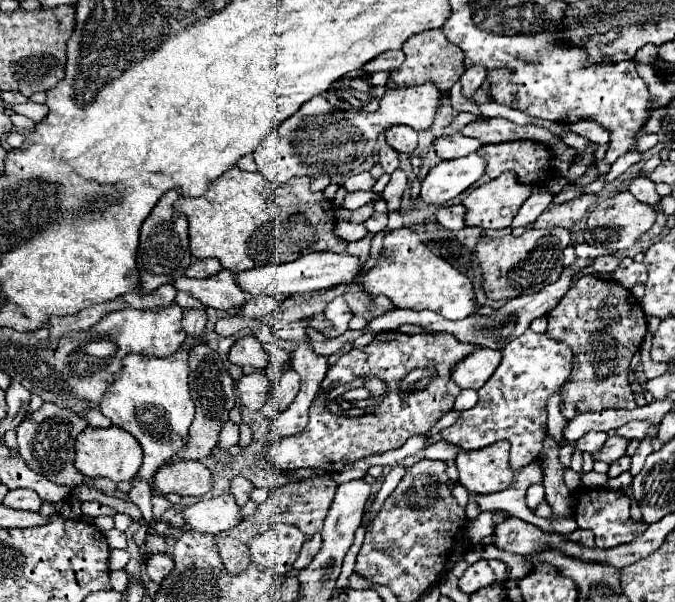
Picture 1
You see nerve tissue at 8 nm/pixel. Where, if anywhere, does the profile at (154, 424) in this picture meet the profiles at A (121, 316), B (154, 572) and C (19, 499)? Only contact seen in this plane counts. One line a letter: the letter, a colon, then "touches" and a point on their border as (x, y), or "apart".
A: touches (138, 354)
B: apart
C: apart

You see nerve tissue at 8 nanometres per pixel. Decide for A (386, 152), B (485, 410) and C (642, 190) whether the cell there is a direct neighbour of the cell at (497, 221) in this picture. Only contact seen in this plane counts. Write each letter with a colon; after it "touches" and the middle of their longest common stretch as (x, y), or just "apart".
A: apart
B: apart
C: apart

